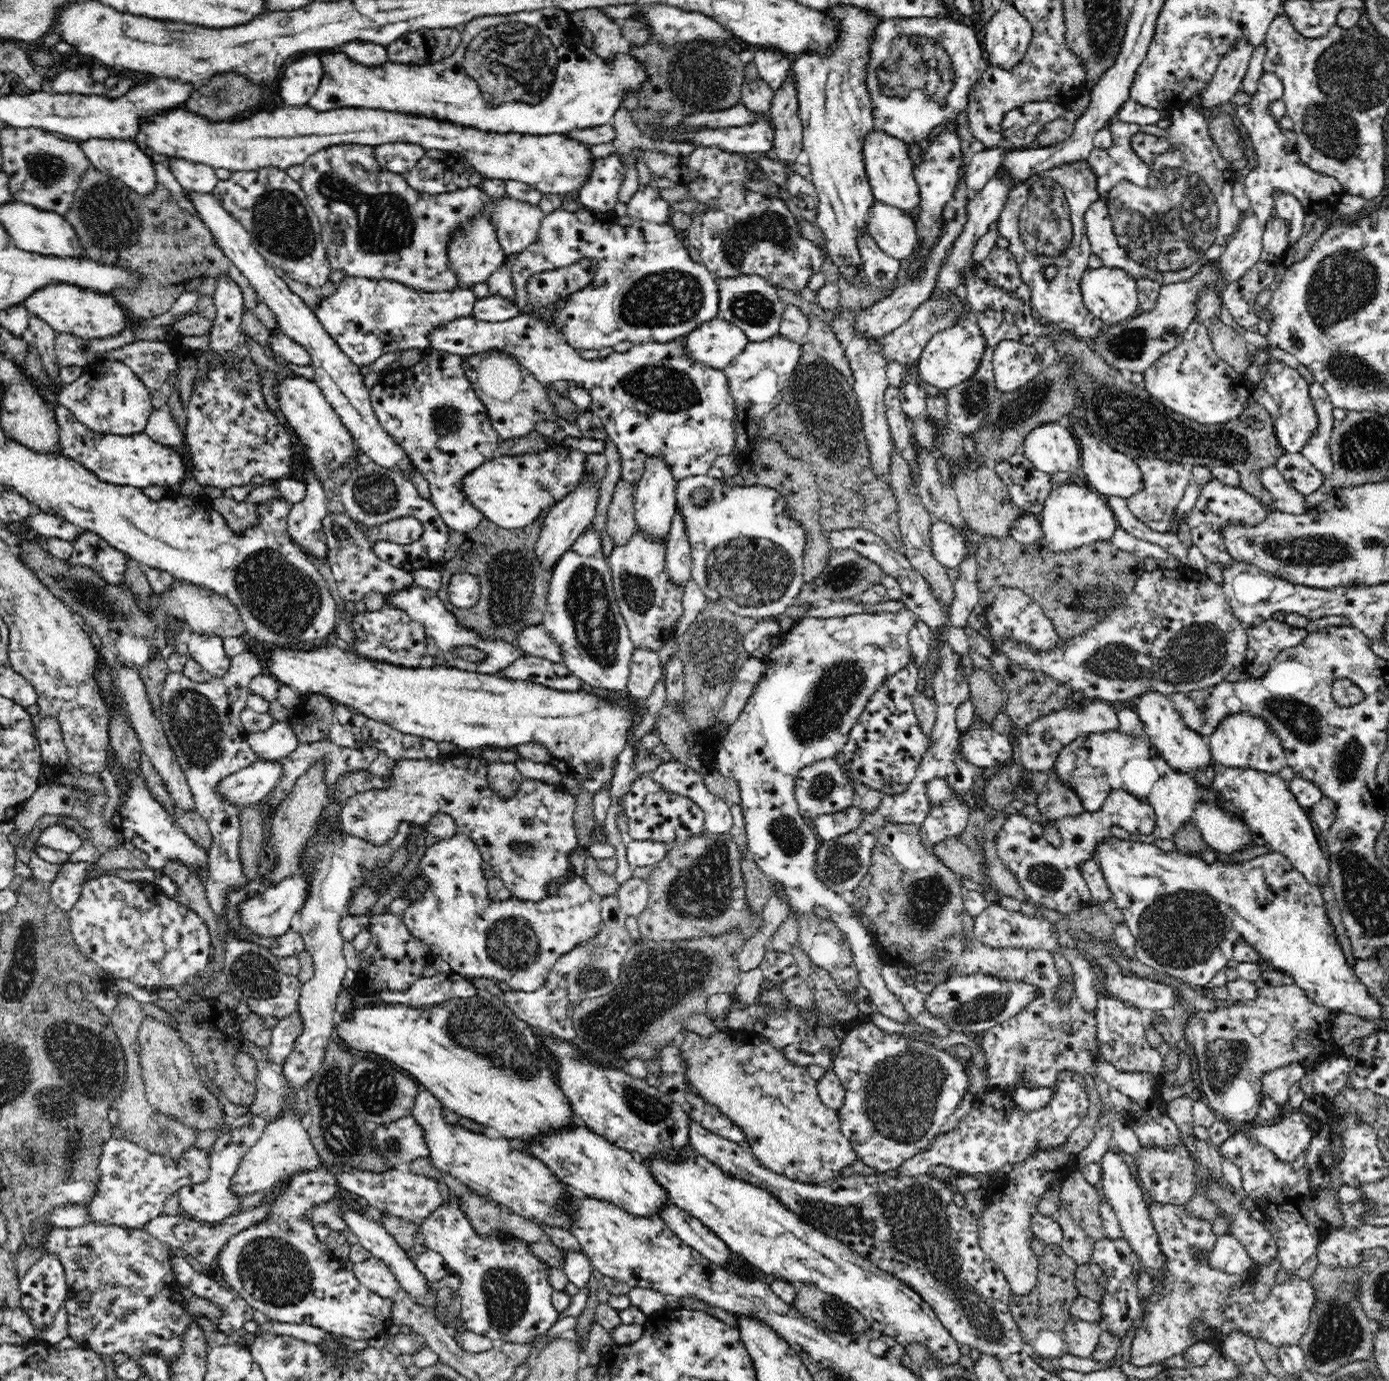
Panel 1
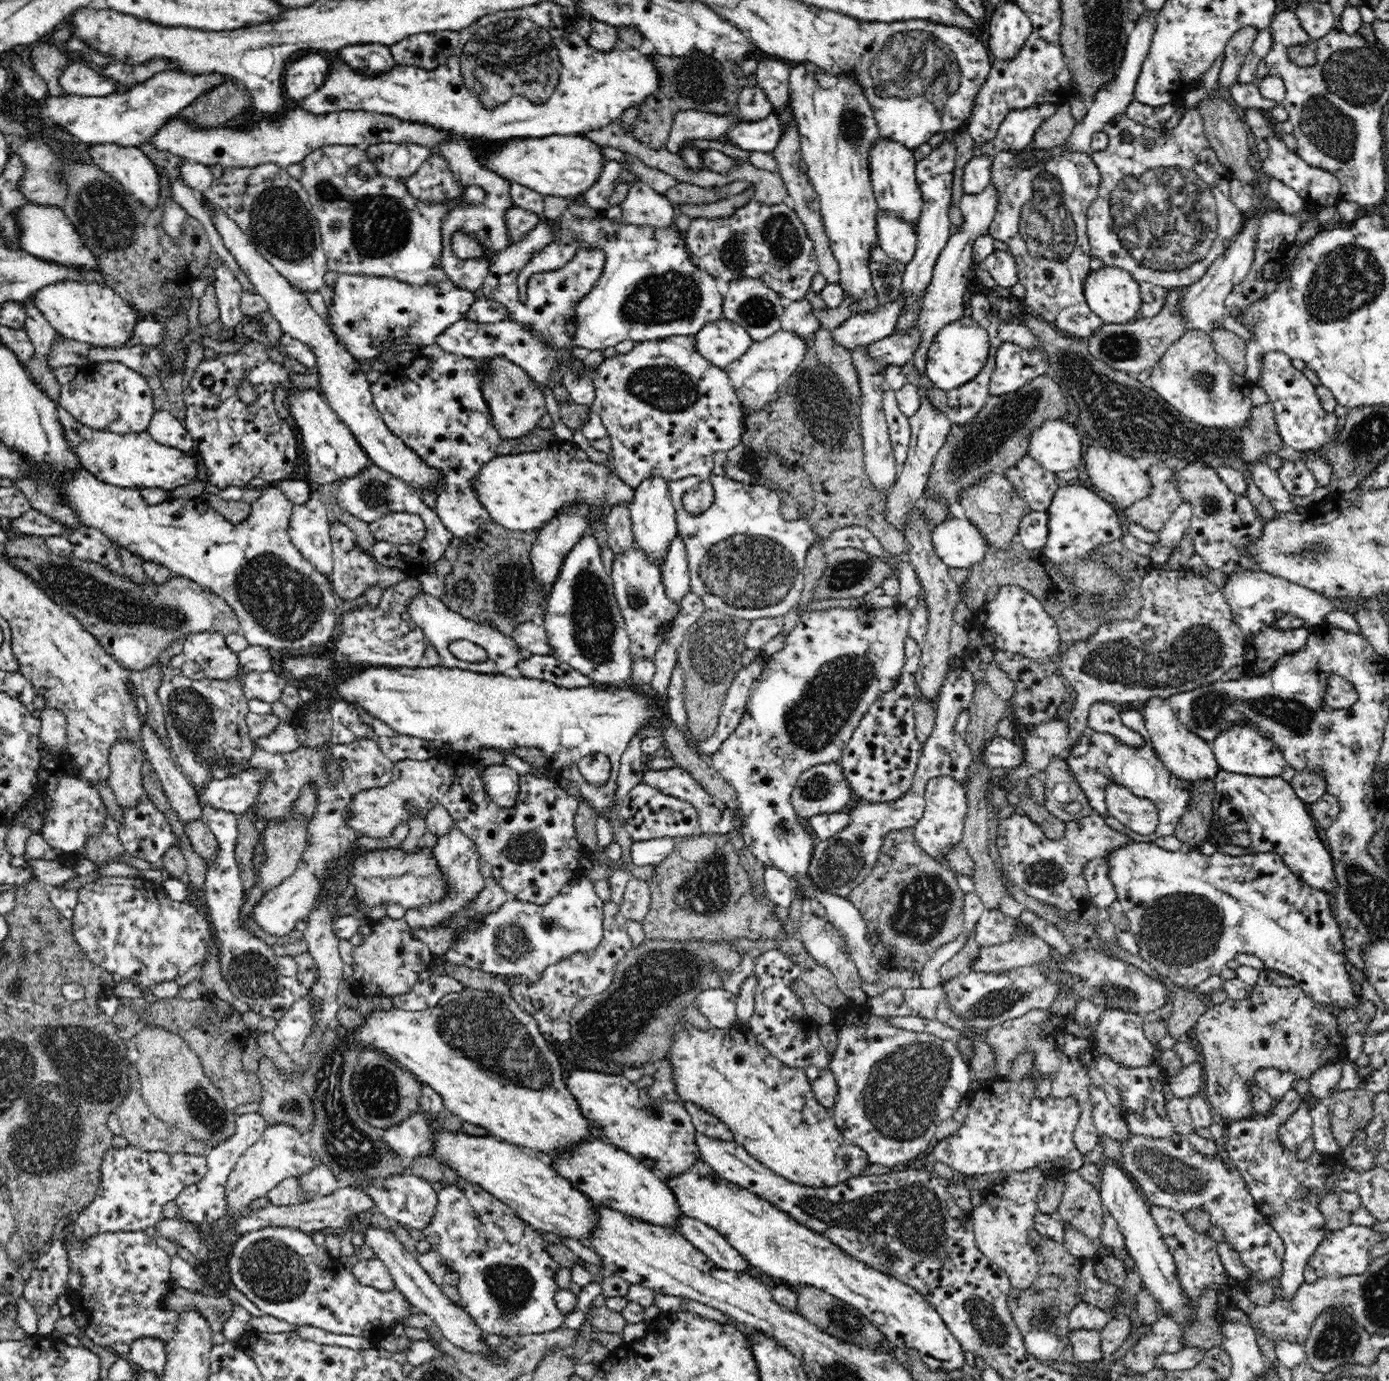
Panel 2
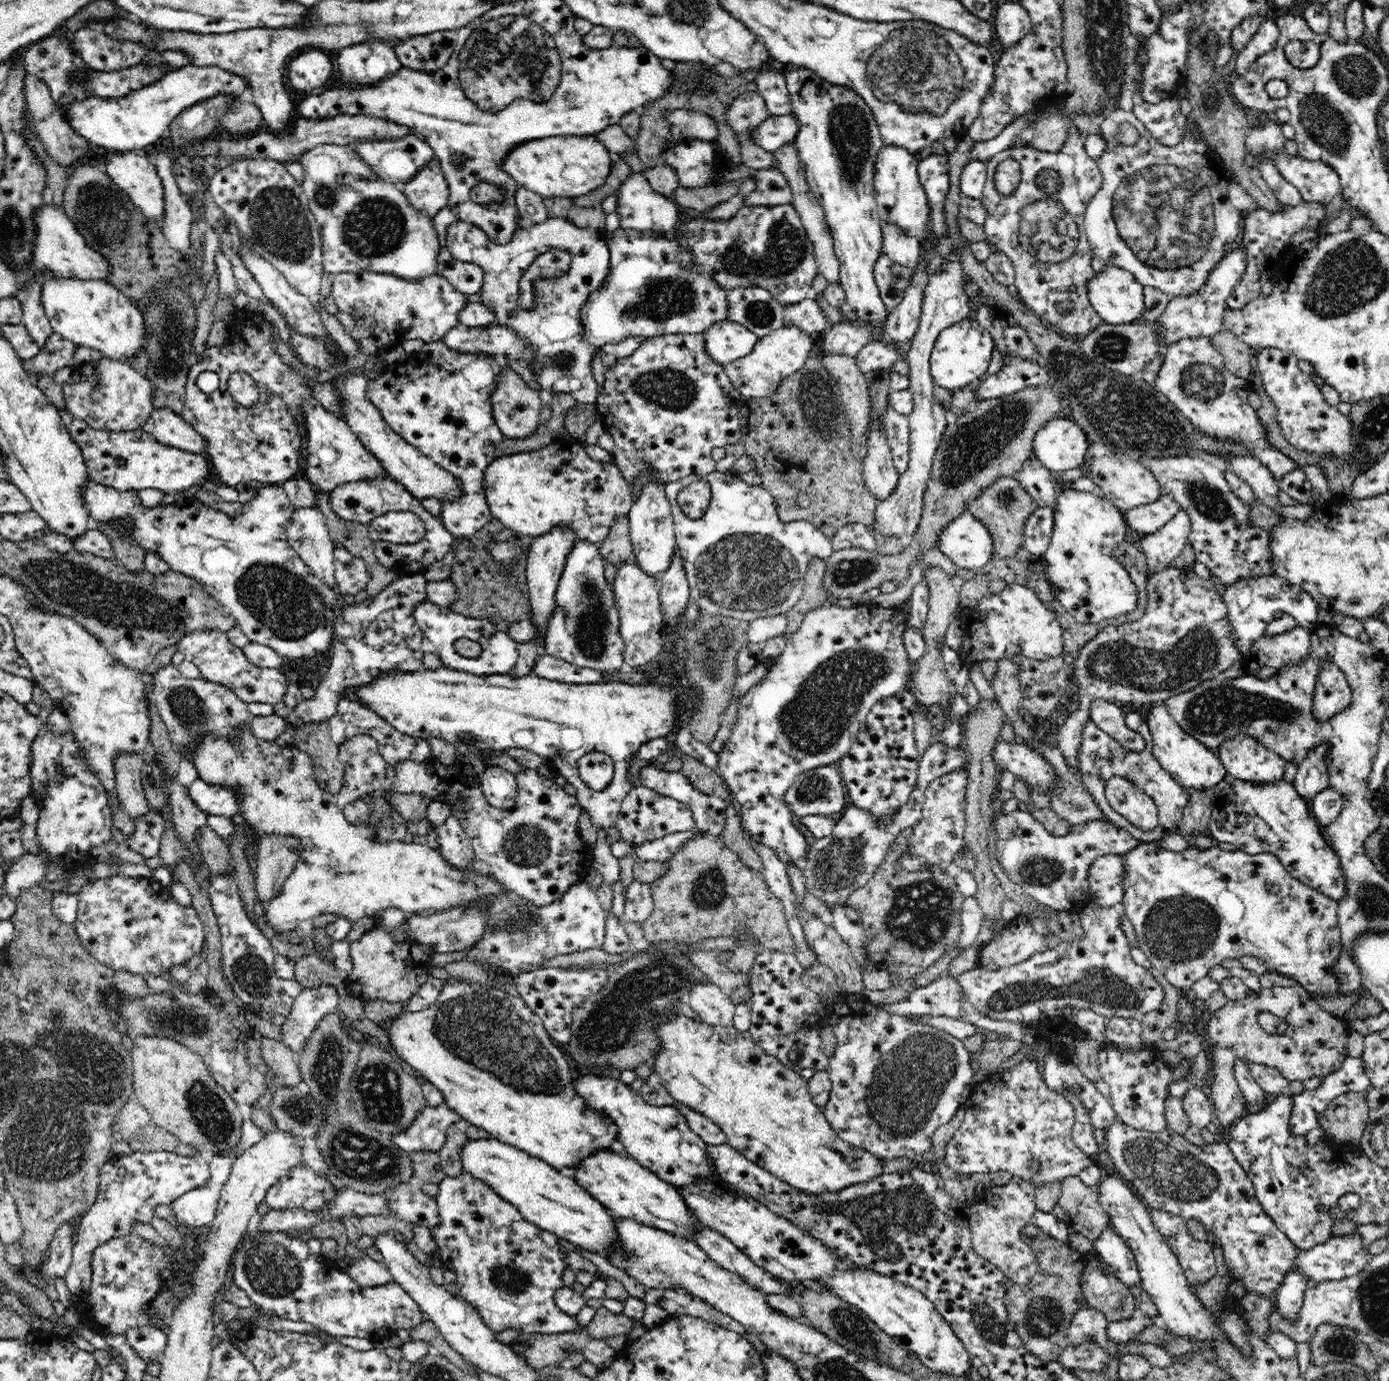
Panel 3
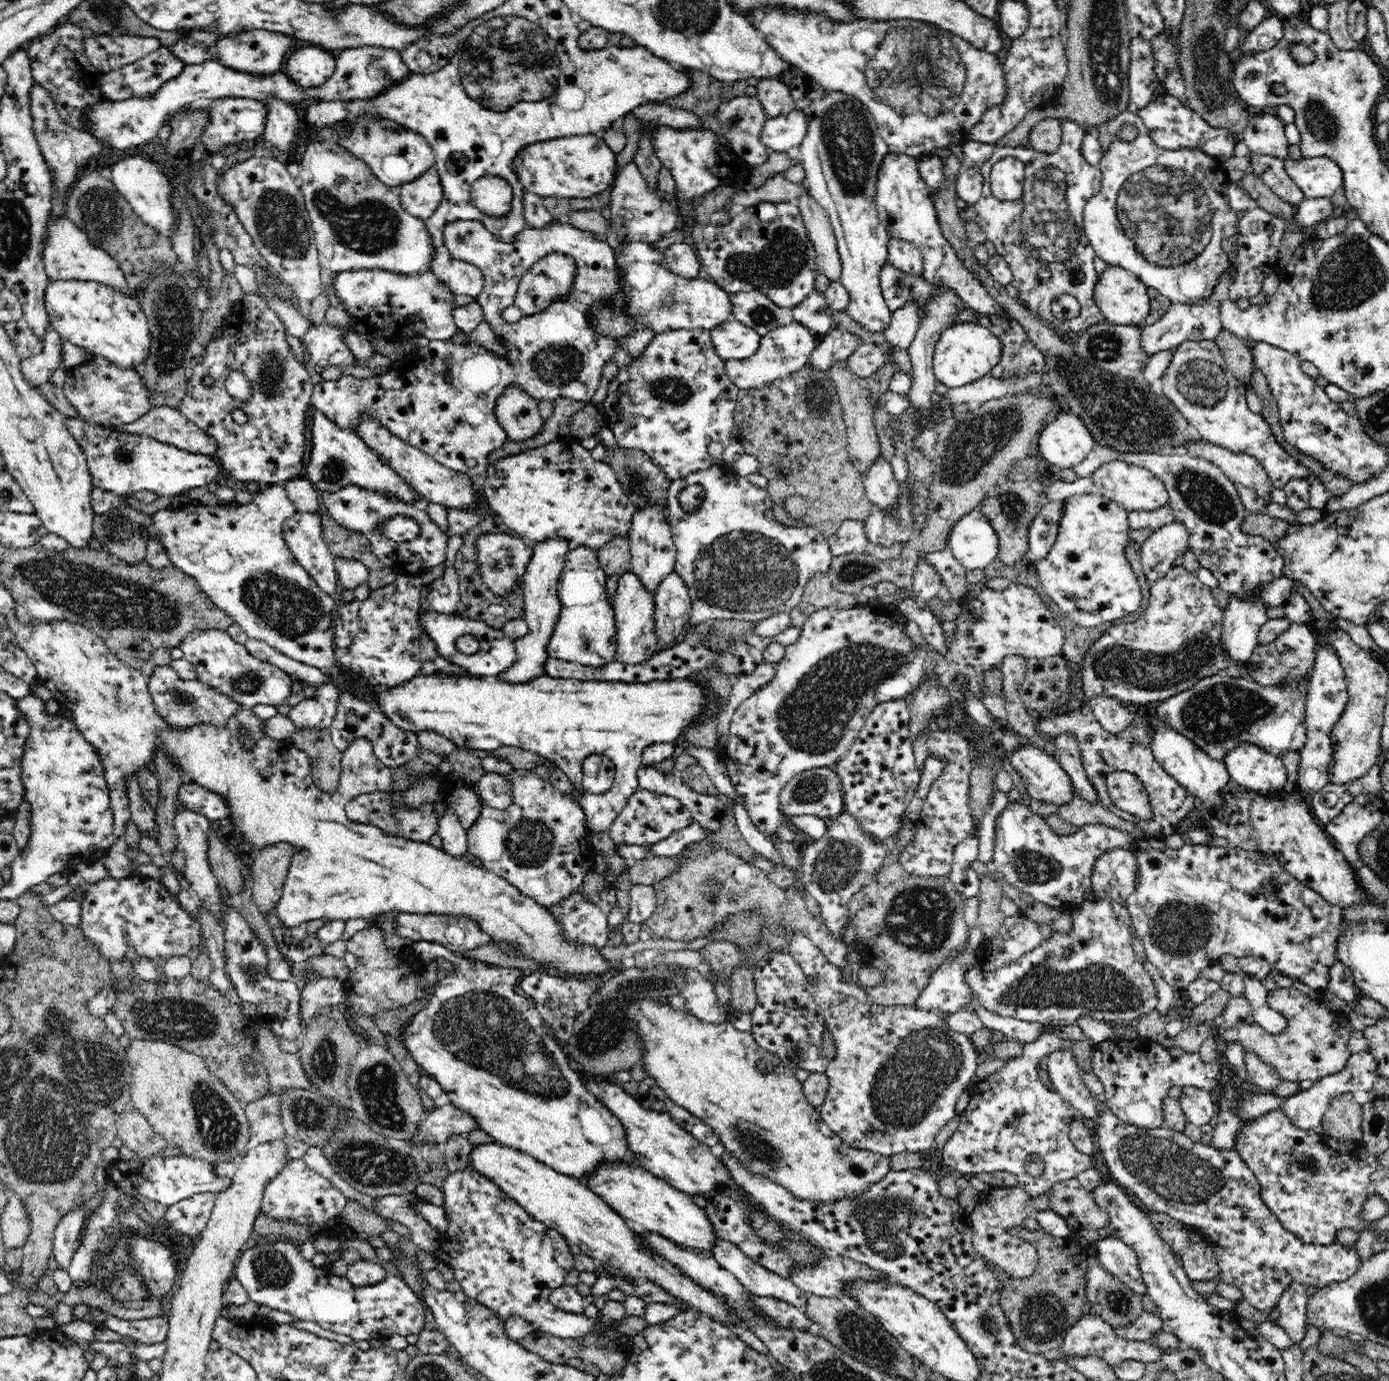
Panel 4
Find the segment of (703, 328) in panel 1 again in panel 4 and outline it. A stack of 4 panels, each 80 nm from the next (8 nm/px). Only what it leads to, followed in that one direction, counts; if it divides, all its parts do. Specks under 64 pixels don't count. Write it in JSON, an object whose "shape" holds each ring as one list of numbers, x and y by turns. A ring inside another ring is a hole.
{"shape":[[732,318,713,328,711,337,716,352,726,361,750,359,759,350,763,336]]}

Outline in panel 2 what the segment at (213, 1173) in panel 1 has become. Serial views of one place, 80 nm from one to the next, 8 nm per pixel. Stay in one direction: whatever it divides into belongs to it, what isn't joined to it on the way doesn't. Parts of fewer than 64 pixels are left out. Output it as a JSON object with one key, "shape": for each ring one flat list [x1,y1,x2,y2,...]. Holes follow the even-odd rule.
{"shape":[[242,1114,236,1120,236,1132,230,1138,224,1140,217,1148,212,1148,207,1157,207,1173,200,1182,187,1186,178,1194,174,1201,178,1205,178,1212,183,1221,192,1222,196,1226,203,1222,216,1222,220,1220,225,1210,224,1186,228,1177,237,1164,237,1161,244,1155,250,1146,256,1144,257,1140,268,1128,268,1123,259,1114]]}

